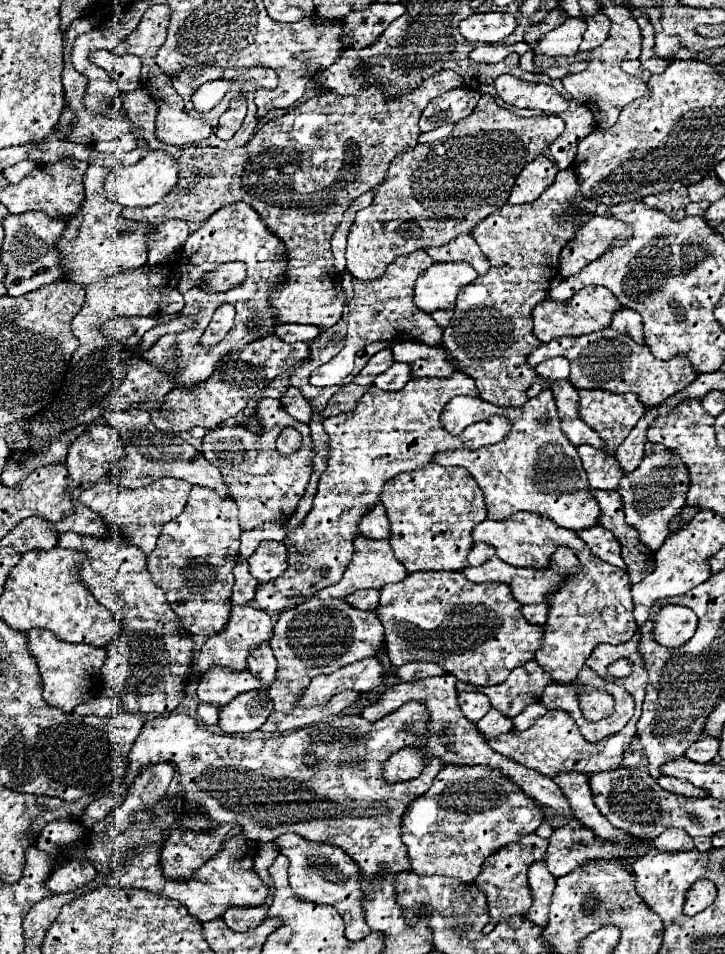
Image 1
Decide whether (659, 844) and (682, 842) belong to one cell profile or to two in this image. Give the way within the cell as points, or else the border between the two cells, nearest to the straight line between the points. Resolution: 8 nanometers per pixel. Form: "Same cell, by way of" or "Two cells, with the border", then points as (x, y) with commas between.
Same cell, by way of (671, 842)

